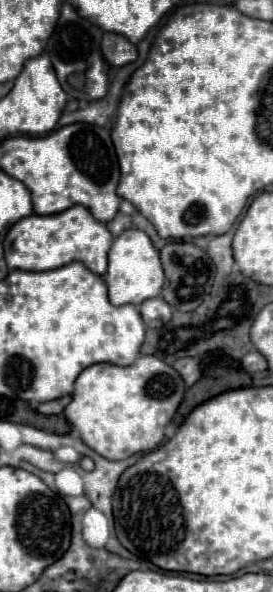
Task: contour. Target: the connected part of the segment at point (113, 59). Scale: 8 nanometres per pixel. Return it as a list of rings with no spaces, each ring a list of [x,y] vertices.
[[[104,32],[102,36],[102,54],[110,66],[124,66],[136,60],[136,46],[122,34]]]

